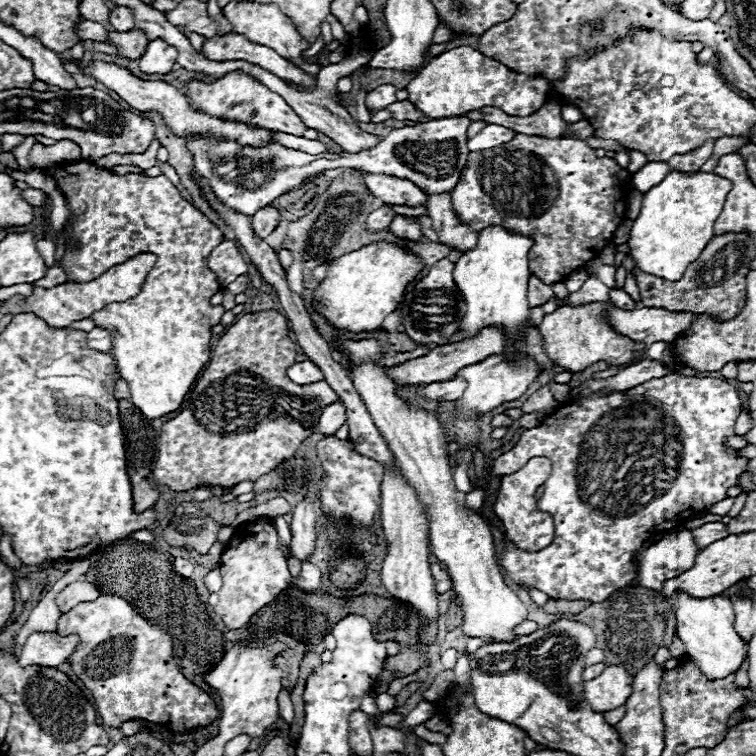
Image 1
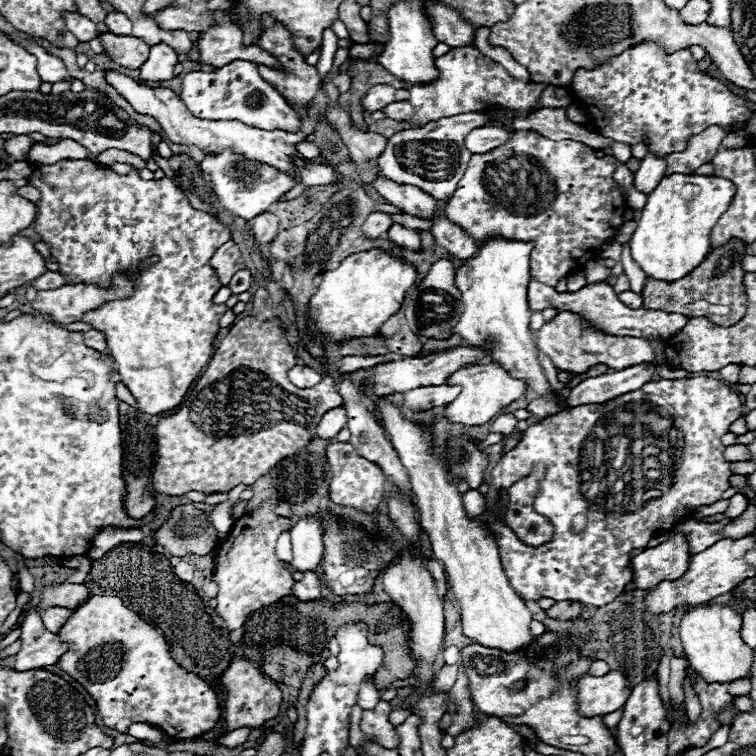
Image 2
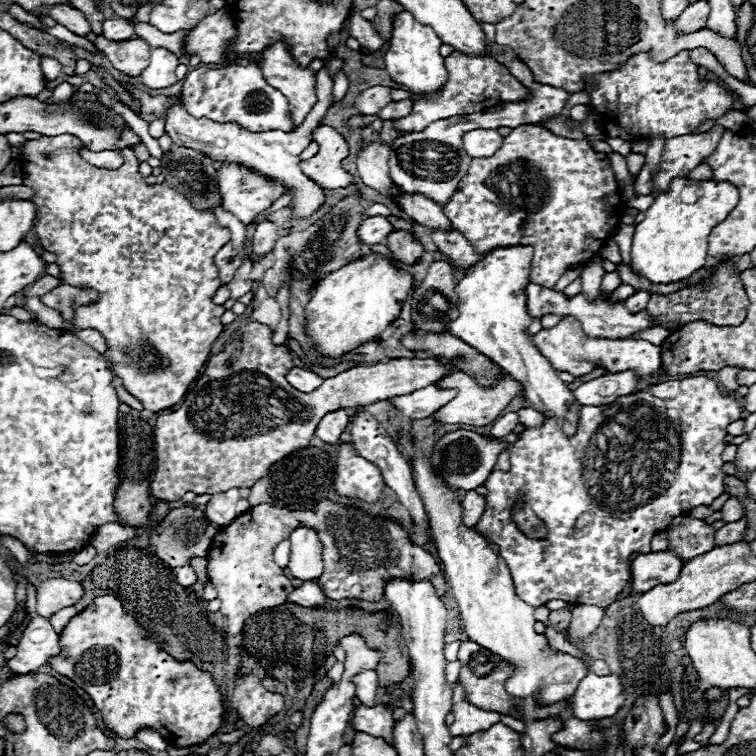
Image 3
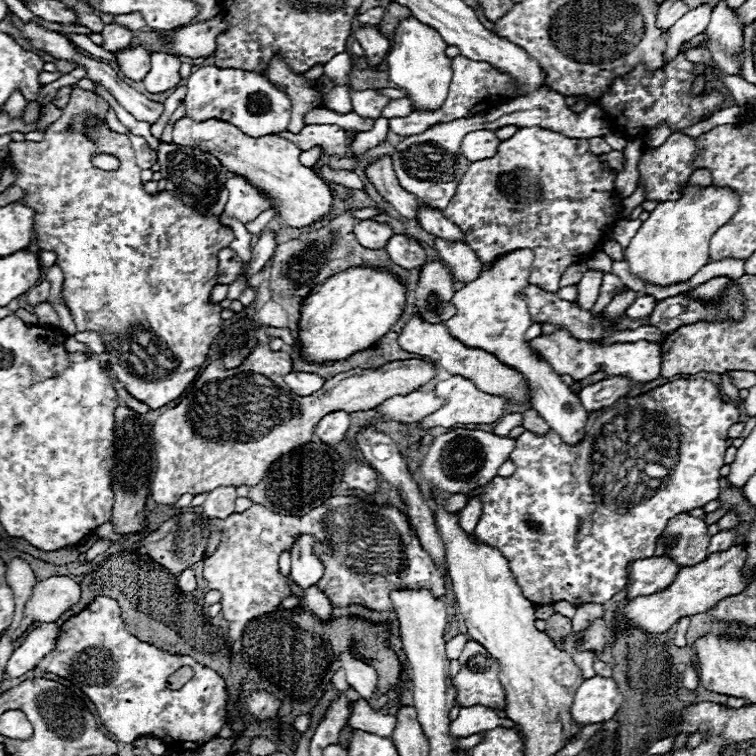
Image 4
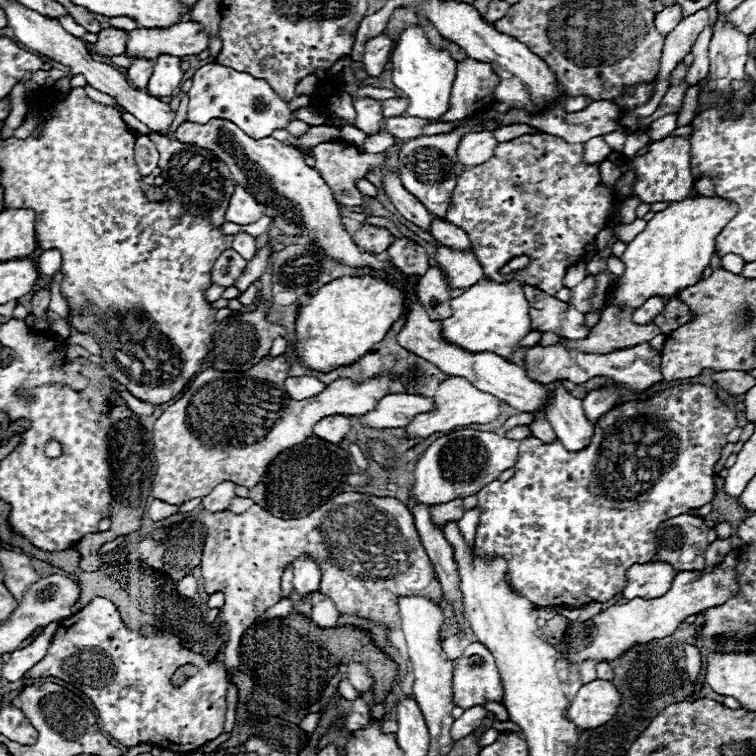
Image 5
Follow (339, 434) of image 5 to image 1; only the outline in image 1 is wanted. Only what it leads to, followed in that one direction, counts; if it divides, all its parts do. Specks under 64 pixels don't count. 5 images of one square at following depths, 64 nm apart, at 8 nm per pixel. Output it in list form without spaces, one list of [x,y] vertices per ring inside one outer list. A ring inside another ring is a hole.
[[[338,400],[336,404],[330,404],[328,408],[324,408],[324,412],[320,416],[320,422],[318,422],[318,430],[324,436],[334,436],[336,430],[344,422],[346,422],[346,410],[344,410],[344,404]]]

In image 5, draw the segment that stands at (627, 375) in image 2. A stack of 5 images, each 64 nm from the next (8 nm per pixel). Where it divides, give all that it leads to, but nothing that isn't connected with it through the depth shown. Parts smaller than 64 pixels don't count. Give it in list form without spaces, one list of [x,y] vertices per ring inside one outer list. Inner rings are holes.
[[[606,386],[606,388],[600,388],[600,390],[590,392],[582,400],[584,416],[588,420],[596,422],[600,416],[604,416],[616,404],[616,398],[618,398],[618,388],[614,388],[614,386]]]

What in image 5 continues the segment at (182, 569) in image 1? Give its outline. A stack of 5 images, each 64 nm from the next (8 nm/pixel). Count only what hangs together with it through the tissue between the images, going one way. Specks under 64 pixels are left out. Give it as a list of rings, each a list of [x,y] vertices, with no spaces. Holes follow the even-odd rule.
[[[186,576],[184,580],[178,580],[178,582],[176,582],[176,590],[178,590],[178,594],[184,596],[184,598],[194,598],[194,594],[196,594],[196,590],[198,590],[198,582],[196,582],[194,576]]]

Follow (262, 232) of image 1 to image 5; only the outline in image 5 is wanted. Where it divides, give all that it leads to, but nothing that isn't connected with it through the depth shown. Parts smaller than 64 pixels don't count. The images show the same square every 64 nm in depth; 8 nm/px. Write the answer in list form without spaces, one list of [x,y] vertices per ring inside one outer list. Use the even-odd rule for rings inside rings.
[[[264,246],[264,248],[258,250],[256,256],[248,262],[248,268],[242,272],[242,276],[240,276],[240,278],[236,280],[236,284],[234,284],[234,286],[240,290],[240,294],[246,292],[246,288],[264,274],[264,268],[266,268],[266,262],[268,262],[268,254],[270,254],[270,248]]]

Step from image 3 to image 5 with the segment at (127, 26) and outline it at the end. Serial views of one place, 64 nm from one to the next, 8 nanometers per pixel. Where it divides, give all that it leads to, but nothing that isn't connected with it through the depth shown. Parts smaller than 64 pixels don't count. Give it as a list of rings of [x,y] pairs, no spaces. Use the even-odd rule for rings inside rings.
[[[106,28],[102,32],[98,32],[98,42],[94,44],[94,50],[98,56],[120,56],[126,52],[126,40],[128,34],[124,30],[116,30],[116,28]]]

